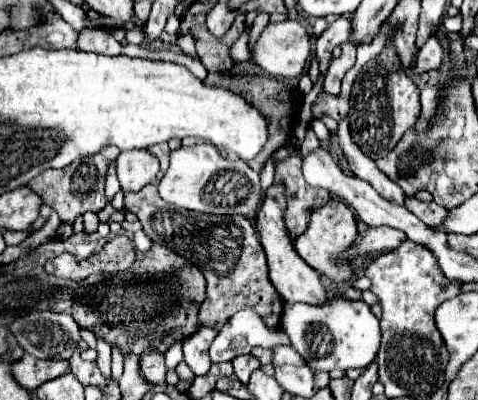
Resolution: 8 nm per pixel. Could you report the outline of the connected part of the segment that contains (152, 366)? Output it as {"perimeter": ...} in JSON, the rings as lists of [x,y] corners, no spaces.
{"perimeter":[[[143,352],[141,354],[141,372],[145,376],[145,380],[153,382],[153,384],[165,384],[165,358],[157,352]]]}

